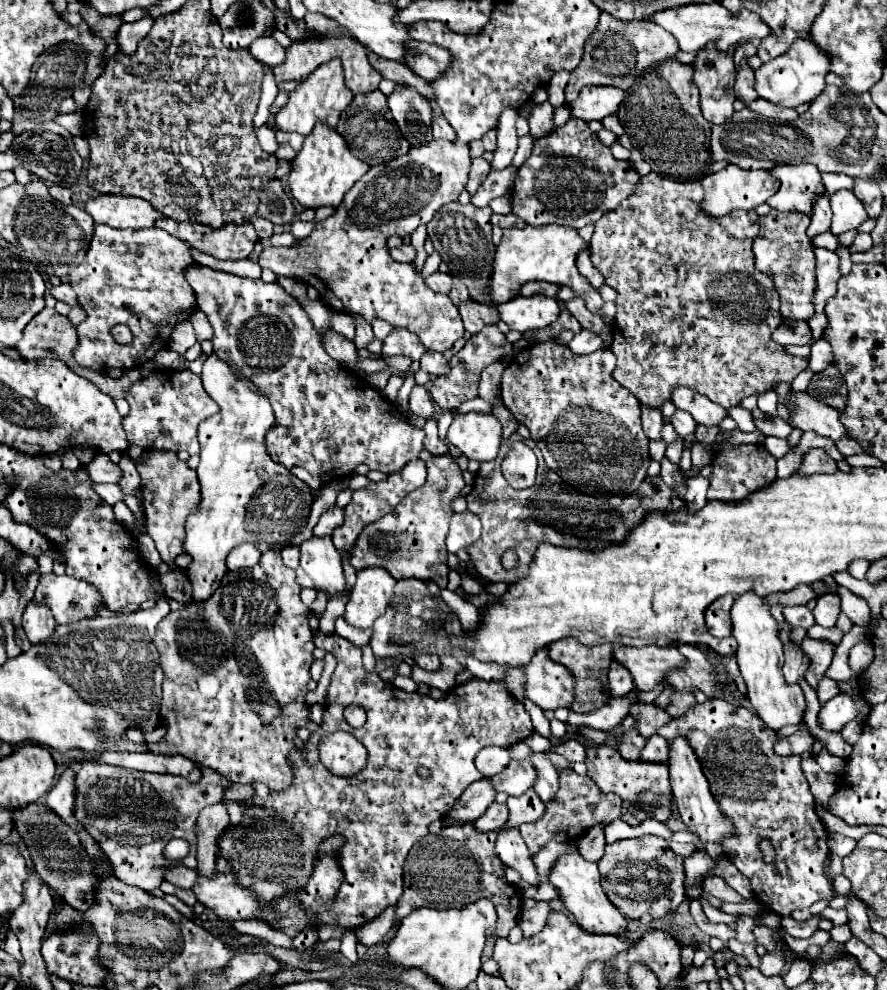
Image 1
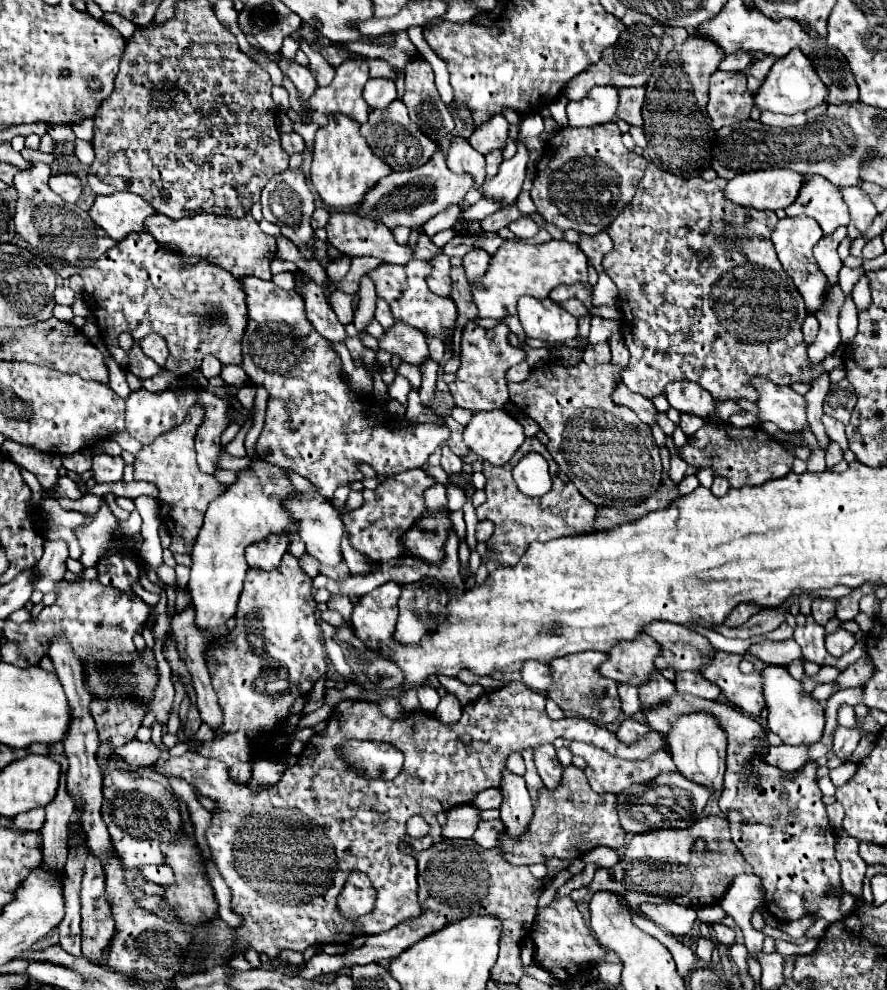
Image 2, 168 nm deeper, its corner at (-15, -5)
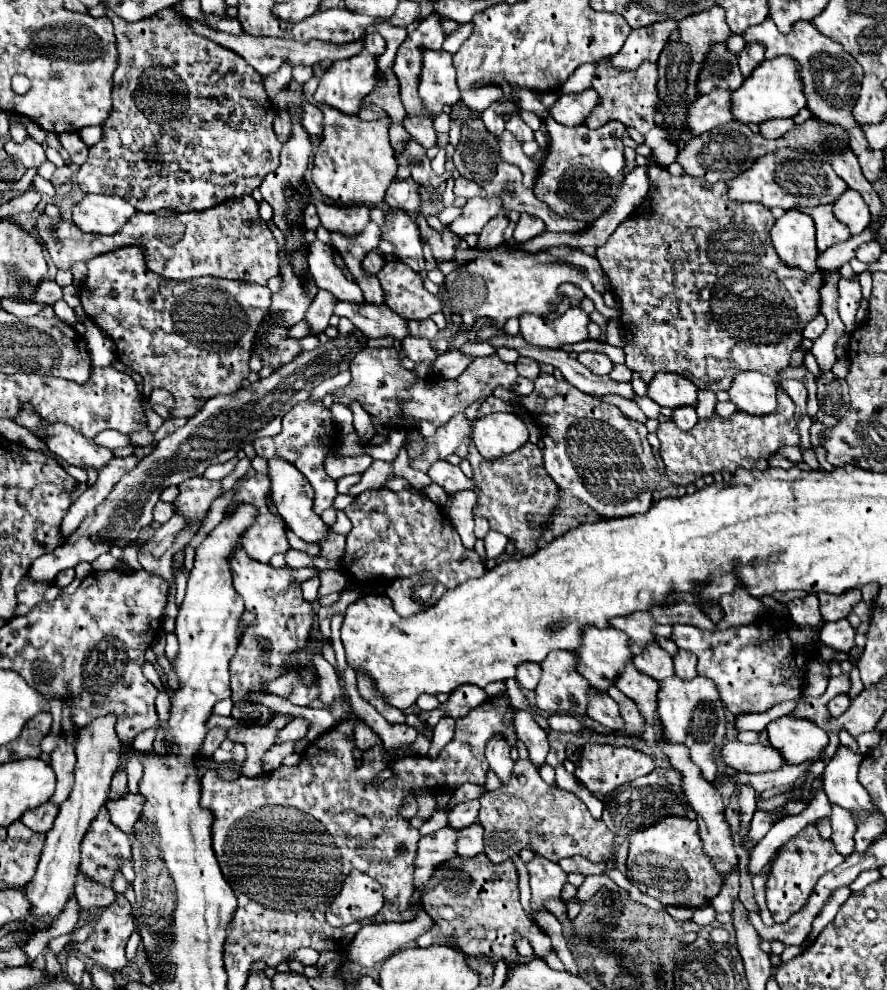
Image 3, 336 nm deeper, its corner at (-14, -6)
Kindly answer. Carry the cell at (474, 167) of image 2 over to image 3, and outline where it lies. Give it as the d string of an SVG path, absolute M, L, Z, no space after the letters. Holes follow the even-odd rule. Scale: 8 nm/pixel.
M460 176L460 178L456 180L454 194L456 194L456 196L462 196L462 198L466 198L466 200L470 200L470 198L476 198L476 196L480 196L480 198L486 198L486 192L482 192L482 188L480 188L478 184L474 184L474 182L466 180L464 176Z

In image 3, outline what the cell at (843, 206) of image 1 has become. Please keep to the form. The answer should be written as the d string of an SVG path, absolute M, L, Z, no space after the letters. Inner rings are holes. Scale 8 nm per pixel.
M846 190L836 202L834 202L834 216L846 224L850 228L852 234L860 234L864 228L870 226L870 212L866 202L862 200L862 196L858 196L858 192L854 190Z

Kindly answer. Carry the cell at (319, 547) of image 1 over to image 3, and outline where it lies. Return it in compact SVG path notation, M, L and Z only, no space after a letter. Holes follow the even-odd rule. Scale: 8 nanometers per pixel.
M270 458L268 460L268 476L270 476L270 482L272 482L274 506L276 506L278 514L284 518L286 526L306 542L320 542L320 538L324 538L330 528L312 510L314 490L310 486L310 482L306 480L306 476L296 466L292 466L290 462L286 462L282 458Z

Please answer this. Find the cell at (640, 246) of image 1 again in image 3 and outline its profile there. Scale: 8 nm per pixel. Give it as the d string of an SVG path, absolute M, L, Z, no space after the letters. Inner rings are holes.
M650 166L650 192L648 192L646 200L636 208L636 212L626 222L622 222L610 234L608 242L596 250L602 270L610 280L610 288L614 292L614 296L618 296L618 302L622 306L620 320L624 322L624 336L626 336L626 348L624 348L626 366L632 372L638 372L644 382L650 382L650 378L654 378L656 372L660 372L660 370L682 374L696 388L710 388L712 392L728 390L732 374L738 370L758 370L758 372L768 374L774 380L778 380L778 372L788 366L792 352L796 350L796 346L800 346L802 328L820 314L820 288L824 284L822 272L806 274L800 268L790 268L788 264L784 264L778 258L778 254L774 252L774 246L770 240L770 230L774 226L772 212L762 204L734 202L728 198L726 192L728 192L728 186L724 182L706 184L706 180L698 180L692 176L672 176L666 168Z

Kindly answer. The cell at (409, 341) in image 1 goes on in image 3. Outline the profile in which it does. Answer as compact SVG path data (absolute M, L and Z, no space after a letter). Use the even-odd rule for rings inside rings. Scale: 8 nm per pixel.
M338 302L334 308L336 316L348 318L364 336L378 338L378 336L392 336L402 340L408 334L408 322L402 320L396 312L392 312L386 304L354 304L354 302Z

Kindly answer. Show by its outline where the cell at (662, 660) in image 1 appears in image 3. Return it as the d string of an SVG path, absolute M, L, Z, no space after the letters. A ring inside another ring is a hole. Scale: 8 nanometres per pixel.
M586 626L582 628L582 644L574 650L578 662L576 668L582 672L582 676L594 686L594 688L610 688L618 672L624 668L626 660L632 658L628 650L628 636L624 632L618 632L616 628L596 628Z

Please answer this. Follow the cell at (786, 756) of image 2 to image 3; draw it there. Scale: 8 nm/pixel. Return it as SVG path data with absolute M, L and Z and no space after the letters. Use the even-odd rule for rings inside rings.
M730 740L722 746L720 754L722 754L724 764L734 768L736 772L768 772L768 770L778 770L784 766L782 756L778 756L778 752L774 752L774 748L770 748L770 746L760 748L760 744L744 744L738 740Z

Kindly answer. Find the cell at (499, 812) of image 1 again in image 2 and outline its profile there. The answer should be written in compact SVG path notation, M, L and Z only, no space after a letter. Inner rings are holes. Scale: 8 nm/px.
M489 819L489 821L481 821L473 839L477 845L481 845L483 849L493 849L499 845L499 835L505 831L505 823L501 819Z

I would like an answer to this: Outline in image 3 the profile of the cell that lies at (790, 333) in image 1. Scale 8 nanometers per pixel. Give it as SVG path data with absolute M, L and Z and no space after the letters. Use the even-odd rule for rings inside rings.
M818 314L812 322L806 324L806 328L804 328L802 334L804 334L806 340L814 340L814 338L820 336L824 330L826 330L826 318L822 318L822 314Z

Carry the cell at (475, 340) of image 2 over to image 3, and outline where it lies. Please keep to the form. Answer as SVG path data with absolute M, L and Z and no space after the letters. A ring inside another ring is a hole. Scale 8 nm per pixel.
M366 348L350 362L352 382L346 388L334 390L334 402L350 406L352 400L358 400L360 406L370 414L378 416L382 424L394 426L405 431L416 429L421 421L430 422L436 428L446 424L458 412L464 412L472 402L486 400L492 396L496 386L504 386L514 394L530 394L534 390L534 382L518 376L514 364L506 364L498 358L498 354L488 358L474 358L474 362L454 380L444 378L414 378L414 370L406 370L398 354L392 348Z

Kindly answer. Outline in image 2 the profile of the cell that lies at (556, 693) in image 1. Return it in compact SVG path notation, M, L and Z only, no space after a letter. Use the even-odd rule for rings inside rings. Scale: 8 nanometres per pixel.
M531 661L531 663L525 663L523 665L523 671L521 671L521 679L527 687L531 687L533 691L539 691L539 693L545 693L553 683L553 675L549 671L547 665L539 663L539 661Z

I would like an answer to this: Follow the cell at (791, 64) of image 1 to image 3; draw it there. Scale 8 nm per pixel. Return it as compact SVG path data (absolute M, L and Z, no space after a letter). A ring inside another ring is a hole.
M778 56L774 60L764 60L752 74L742 82L738 90L730 96L732 114L742 124L758 124L772 118L794 118L804 106L806 98L802 96L802 82L798 80L798 64L788 56Z

